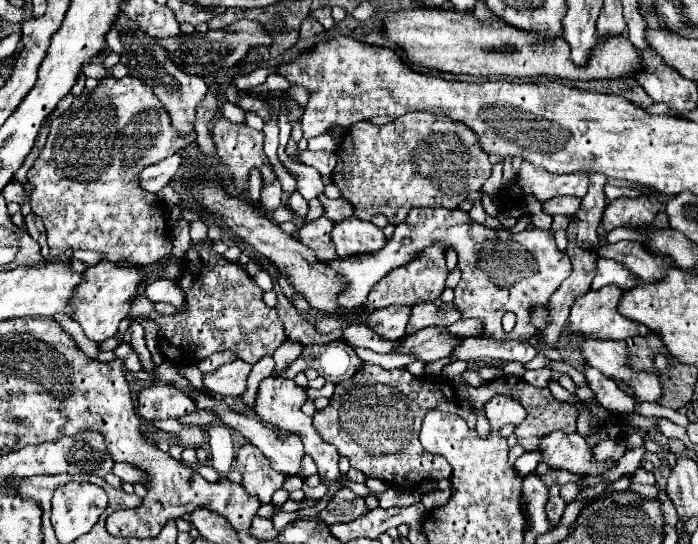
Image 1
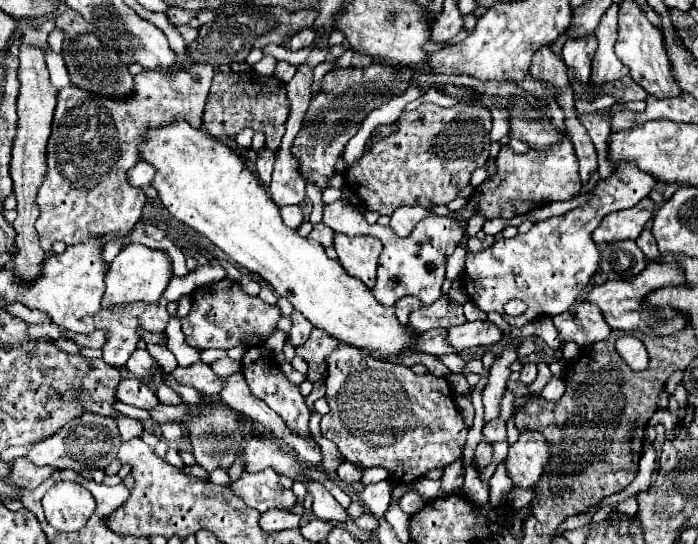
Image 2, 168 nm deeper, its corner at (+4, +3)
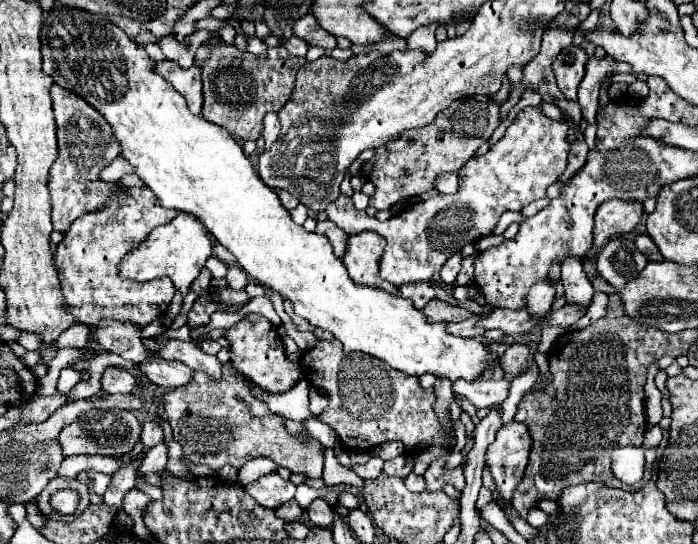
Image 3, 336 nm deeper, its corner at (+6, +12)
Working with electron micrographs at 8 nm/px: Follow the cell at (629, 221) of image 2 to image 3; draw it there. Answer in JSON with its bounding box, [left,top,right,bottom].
[593,200,643,252]

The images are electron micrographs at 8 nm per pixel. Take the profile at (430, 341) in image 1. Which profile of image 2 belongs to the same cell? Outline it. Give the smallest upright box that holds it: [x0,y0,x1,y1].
[447,321,503,353]

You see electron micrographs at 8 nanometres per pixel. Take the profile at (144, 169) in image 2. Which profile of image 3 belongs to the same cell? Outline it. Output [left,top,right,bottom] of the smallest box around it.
[101,156,133,182]

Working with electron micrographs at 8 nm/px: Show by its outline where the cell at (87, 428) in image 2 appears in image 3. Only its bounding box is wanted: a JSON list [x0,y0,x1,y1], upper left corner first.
[59,410,141,456]

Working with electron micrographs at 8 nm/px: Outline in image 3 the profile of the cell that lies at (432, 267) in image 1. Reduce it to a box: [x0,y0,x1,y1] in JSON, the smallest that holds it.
[325,106,571,286]

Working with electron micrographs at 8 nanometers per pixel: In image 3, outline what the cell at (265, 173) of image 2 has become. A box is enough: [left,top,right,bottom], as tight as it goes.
[263,112,281,150]

